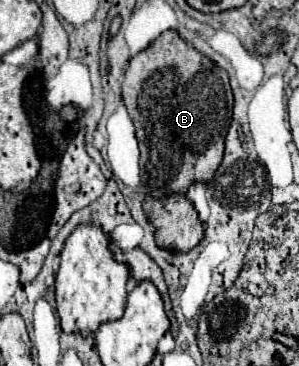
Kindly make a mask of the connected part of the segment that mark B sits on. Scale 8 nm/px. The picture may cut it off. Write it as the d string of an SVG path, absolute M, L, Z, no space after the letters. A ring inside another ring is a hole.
M164 31L148 49L130 59L122 83L122 97L134 121L140 141L142 185L150 197L162 199L170 193L186 193L192 181L210 181L224 155L224 137L232 119L232 91L228 73L210 63L206 55L188 45L178 31Z

